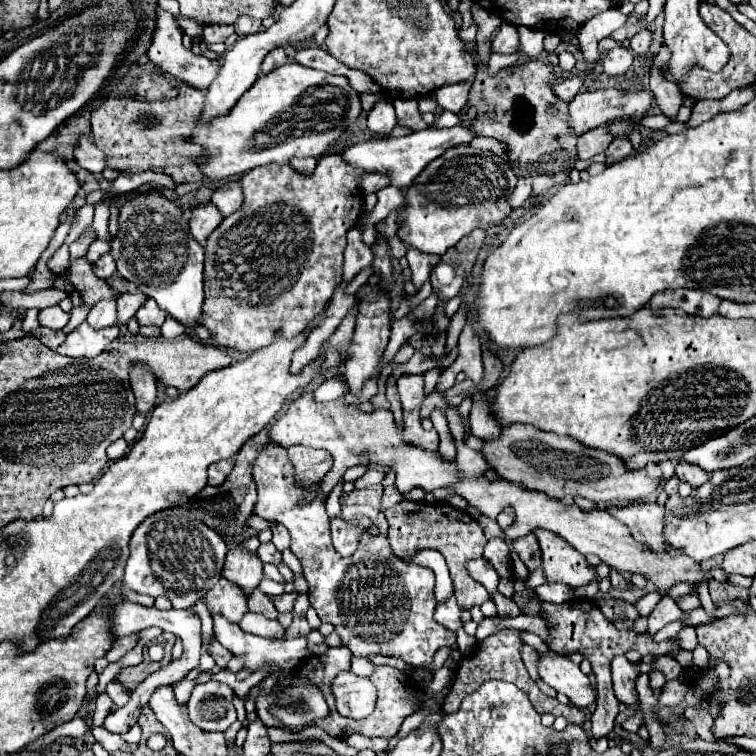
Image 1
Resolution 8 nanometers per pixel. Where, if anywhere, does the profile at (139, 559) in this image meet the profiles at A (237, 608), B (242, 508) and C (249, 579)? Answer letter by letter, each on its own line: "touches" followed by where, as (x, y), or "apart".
A: touches (212, 587)
B: touches (201, 520)
C: touches (224, 561)

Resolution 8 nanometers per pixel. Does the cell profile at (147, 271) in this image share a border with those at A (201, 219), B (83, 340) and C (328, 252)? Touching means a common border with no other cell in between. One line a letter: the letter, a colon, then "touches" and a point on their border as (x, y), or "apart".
A: touches (191, 232)
B: apart
C: touches (202, 285)

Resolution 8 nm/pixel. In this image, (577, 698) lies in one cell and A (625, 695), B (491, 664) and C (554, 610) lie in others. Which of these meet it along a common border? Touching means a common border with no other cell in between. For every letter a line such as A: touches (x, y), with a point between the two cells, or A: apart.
A: apart
B: touches (577, 706)
C: touches (558, 652)

